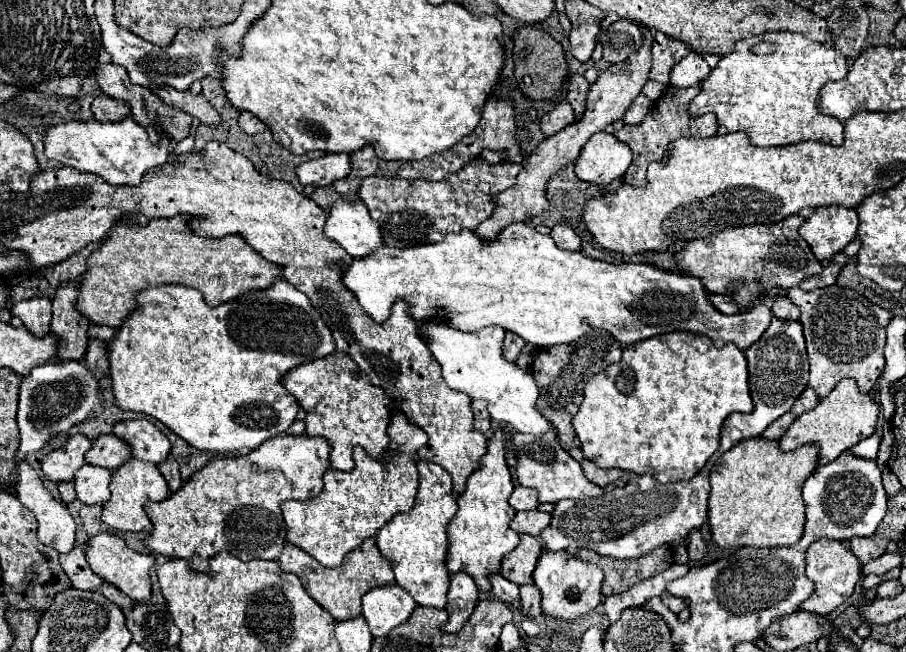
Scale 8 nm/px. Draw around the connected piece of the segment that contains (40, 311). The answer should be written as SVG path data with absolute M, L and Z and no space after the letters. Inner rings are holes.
M31 298L21 300L11 308L11 314L21 318L25 328L35 334L35 338L43 338L49 334L51 324L51 300L49 298Z

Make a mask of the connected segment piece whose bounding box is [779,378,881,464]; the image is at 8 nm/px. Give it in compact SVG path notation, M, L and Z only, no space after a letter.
M851 378L841 380L829 396L821 398L813 410L801 414L795 420L795 424L791 424L791 428L779 440L781 450L795 450L803 444L817 444L819 446L819 464L829 464L841 452L849 450L851 446L859 444L861 440L869 438L875 432L879 410L881 410L879 402L873 400L873 396L869 392L861 392L859 386L855 384L855 380L851 380Z

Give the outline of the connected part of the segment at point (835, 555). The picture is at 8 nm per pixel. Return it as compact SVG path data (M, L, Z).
M817 540L809 546L807 550L807 578L815 582L815 592L801 604L801 610L819 614L819 616L827 616L831 614L837 606L841 606L855 590L855 584L861 578L861 562L855 558L855 554L851 552L849 546L843 548L843 542L839 540Z

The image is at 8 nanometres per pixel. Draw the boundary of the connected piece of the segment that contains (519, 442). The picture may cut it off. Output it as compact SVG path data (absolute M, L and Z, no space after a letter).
M511 432L511 442L515 448L515 474L521 486L535 488L539 492L539 502L557 502L563 498L595 498L603 494L603 488L585 478L579 462L575 462L567 450L557 442L557 432L545 432L543 436L527 436L521 432Z

